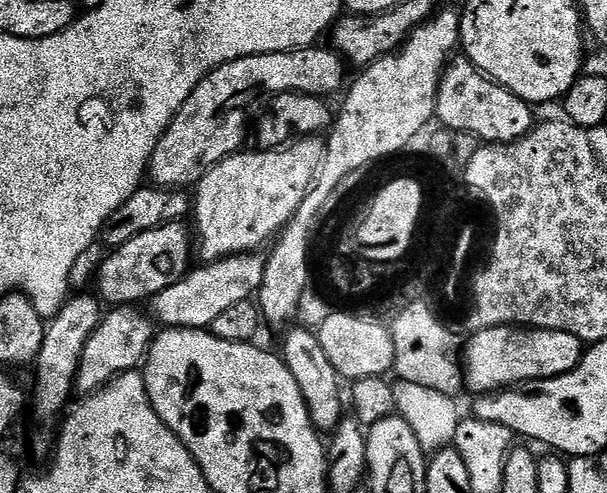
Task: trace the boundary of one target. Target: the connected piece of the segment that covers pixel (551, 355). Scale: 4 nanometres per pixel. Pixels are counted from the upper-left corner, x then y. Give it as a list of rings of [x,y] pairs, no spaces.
[[[481,328],[471,335],[468,345],[465,343],[462,348],[462,365],[467,387],[472,387],[476,394],[498,392],[530,380],[561,376],[574,370],[582,355],[582,341],[578,337],[549,328]]]

